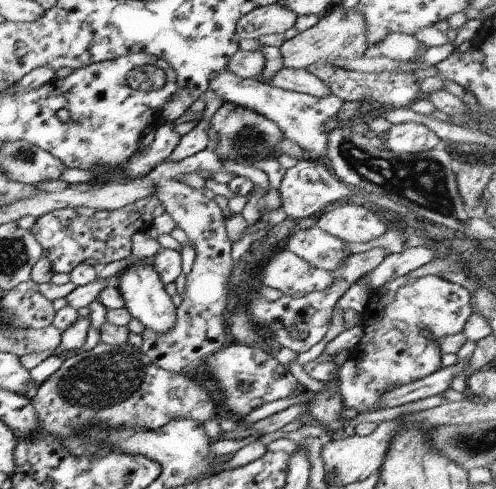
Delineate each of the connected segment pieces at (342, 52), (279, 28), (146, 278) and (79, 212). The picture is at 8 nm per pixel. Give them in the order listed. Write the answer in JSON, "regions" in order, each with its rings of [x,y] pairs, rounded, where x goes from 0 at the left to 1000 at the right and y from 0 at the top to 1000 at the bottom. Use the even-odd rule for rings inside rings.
{"regions":[[[[688,8],[665,14],[647,31],[641,45],[601,65],[565,90],[563,106],[571,119],[571,135],[579,141],[615,141],[625,131],[643,133],[679,119],[728,119],[740,102],[738,53],[734,33],[710,16],[694,16]]],[[[567,4],[518,14],[482,35],[474,70],[486,78],[516,78],[526,72],[571,70],[595,49],[599,31]]],[[[278,538],[254,544],[234,569],[232,585],[242,597],[250,628],[264,648],[274,650],[292,673],[306,675],[313,683],[335,683],[353,654],[353,628],[343,605],[329,591],[317,554],[304,538]]],[[[288,403],[244,425],[214,431],[135,423],[77,442],[58,472],[85,507],[85,524],[99,534],[103,556],[137,560],[163,538],[198,548],[260,524],[262,483],[270,474],[292,472],[306,458],[306,448],[329,429],[325,417],[304,403]]]]}

